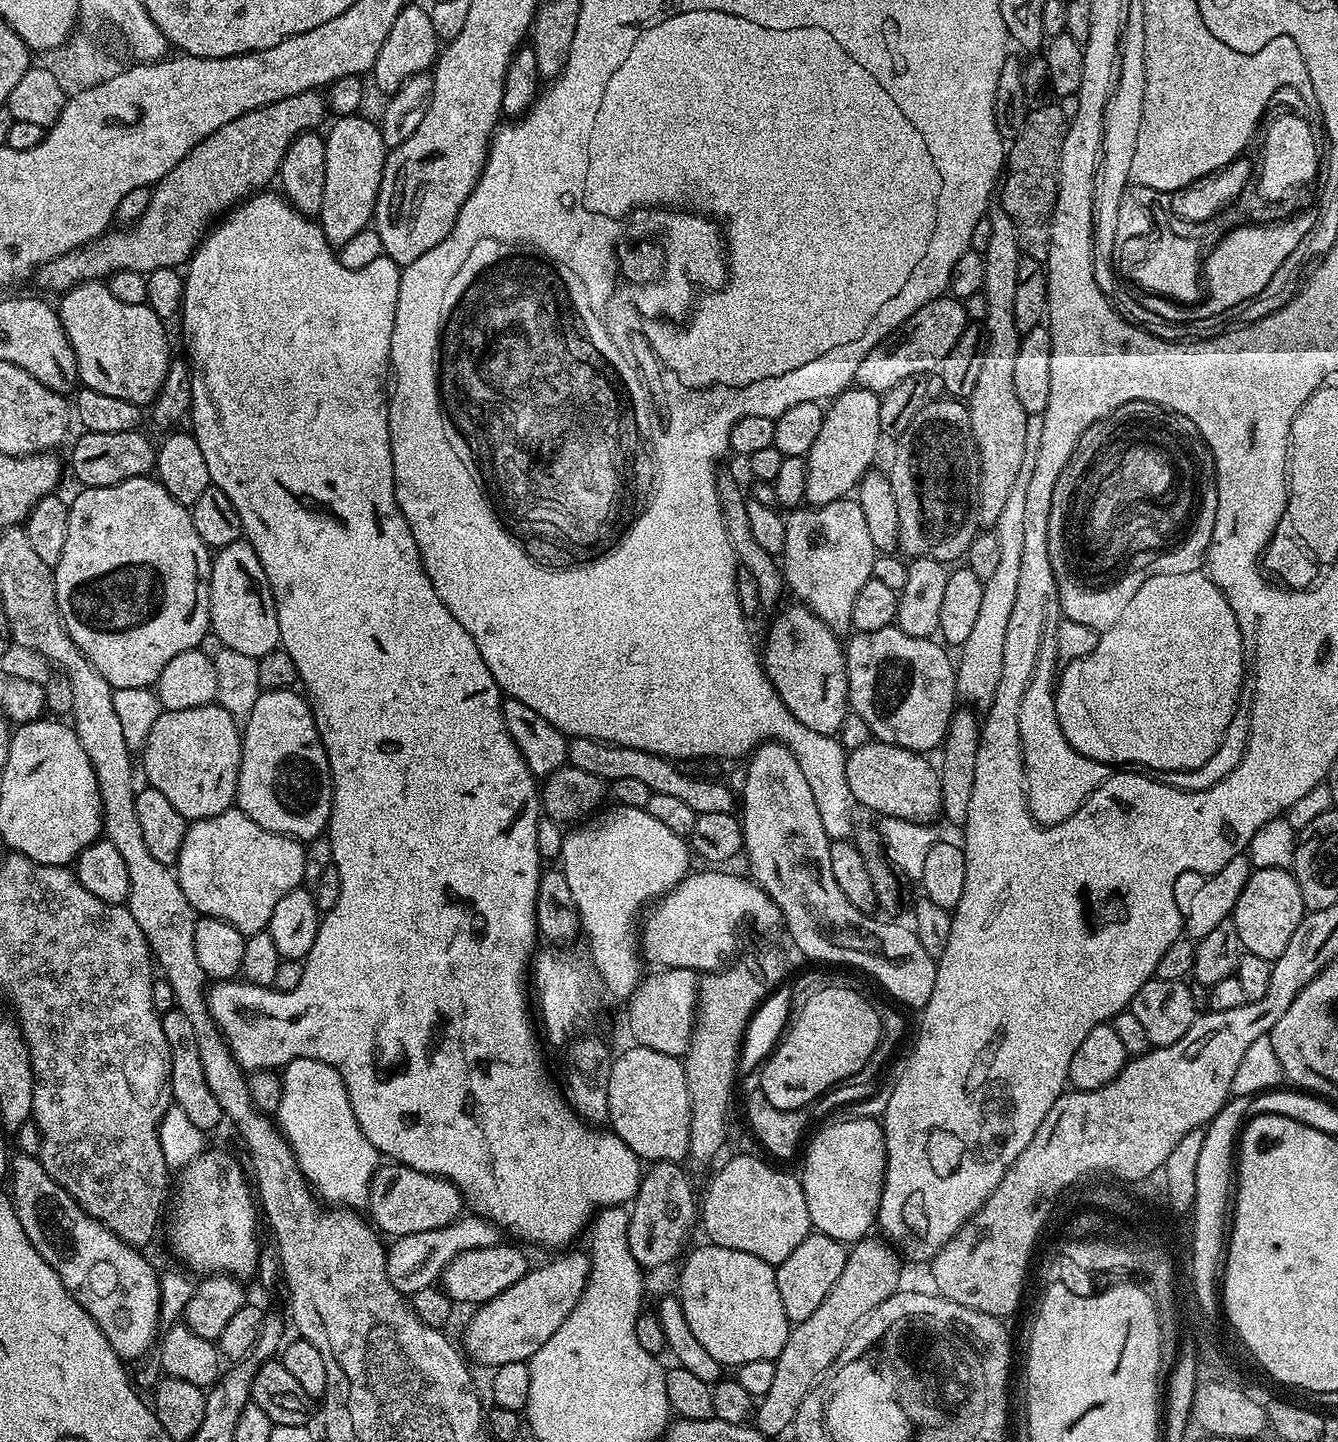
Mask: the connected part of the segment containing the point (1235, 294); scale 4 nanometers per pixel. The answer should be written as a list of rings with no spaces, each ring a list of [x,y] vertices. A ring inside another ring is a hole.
[[[1301,211],[1275,222],[1255,222],[1245,228],[1225,231],[1220,241],[1211,248],[1203,261],[1202,268],[1212,268],[1212,292],[1202,302],[1186,306],[1186,316],[1192,316],[1192,330],[1206,322],[1219,321],[1219,316],[1228,314],[1232,307],[1238,307],[1263,293],[1268,283],[1277,279],[1276,271],[1290,254],[1296,252],[1306,234],[1316,224],[1311,211]]]

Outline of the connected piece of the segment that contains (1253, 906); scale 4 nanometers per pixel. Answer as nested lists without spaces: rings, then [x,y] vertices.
[[[1258,868],[1246,882],[1246,890],[1242,890],[1230,918],[1238,926],[1241,949],[1274,962],[1286,950],[1305,915],[1302,890],[1298,890],[1298,882],[1289,869]]]

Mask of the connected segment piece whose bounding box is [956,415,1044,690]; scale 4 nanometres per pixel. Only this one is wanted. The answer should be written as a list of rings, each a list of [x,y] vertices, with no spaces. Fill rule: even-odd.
[[[1043,415],[1031,417],[1030,434],[1026,438],[1026,458],[1022,458],[1022,470],[1018,470],[1018,478],[1014,478],[1014,486],[1010,486],[1010,494],[1006,498],[1002,514],[998,514],[998,522],[994,526],[994,531],[998,538],[998,547],[1000,547],[998,567],[995,574],[984,581],[982,602],[980,603],[976,621],[974,621],[974,627],[966,637],[966,642],[959,645],[958,648],[960,660],[958,656],[956,678],[961,689],[985,688],[985,690],[991,690],[995,688],[998,678],[1002,674],[1002,649],[1004,649],[1006,643],[1006,626],[1010,623],[1010,614],[1014,610],[1014,598],[1018,598],[1018,574],[1022,571],[1023,535],[1026,533],[1028,524],[1026,518],[1026,488],[1030,486],[1030,474],[1034,474],[1036,455],[1038,454],[1038,446],[1042,438],[1043,421]]]

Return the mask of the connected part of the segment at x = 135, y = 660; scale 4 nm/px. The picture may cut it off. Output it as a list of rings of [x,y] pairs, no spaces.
[[[148,476],[130,478],[118,486],[109,488],[84,488],[71,501],[66,526],[66,546],[62,546],[62,558],[54,565],[56,577],[56,601],[62,622],[70,634],[70,638],[82,650],[82,654],[106,678],[113,689],[118,688],[152,688],[156,684],[166,664],[175,655],[183,651],[197,649],[200,641],[210,625],[210,574],[212,573],[212,556],[207,544],[198,538],[198,530],[194,530],[191,511],[185,505],[174,502],[170,494],[160,485],[159,480]]]

